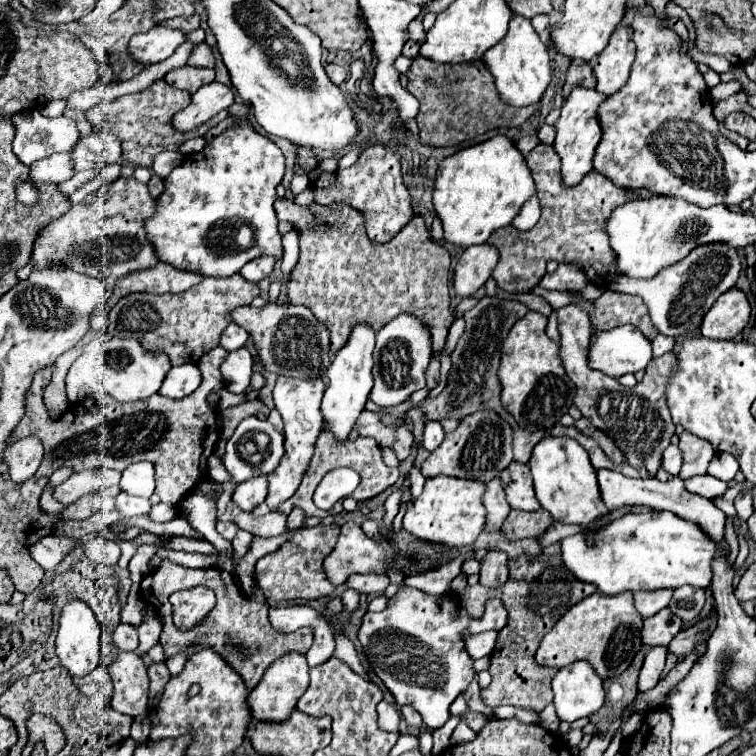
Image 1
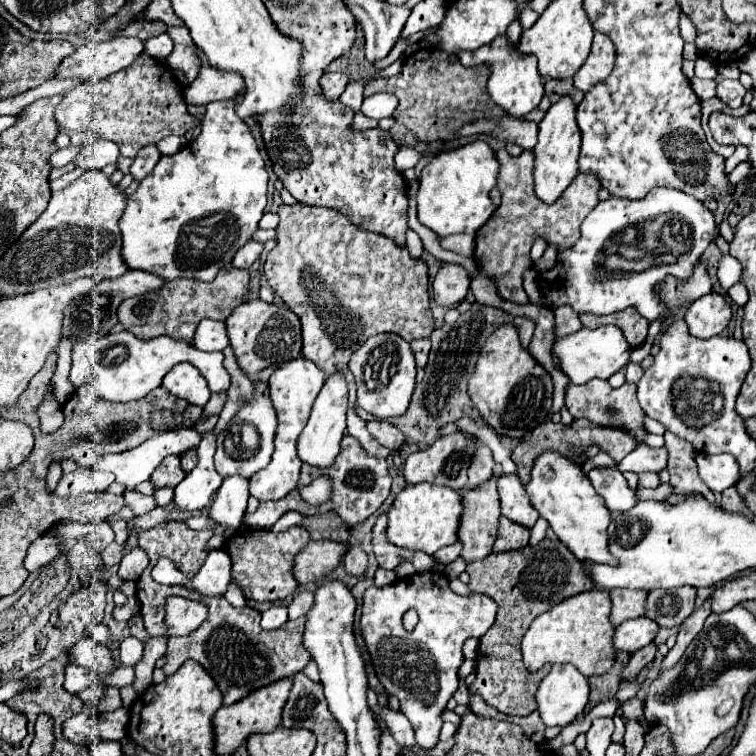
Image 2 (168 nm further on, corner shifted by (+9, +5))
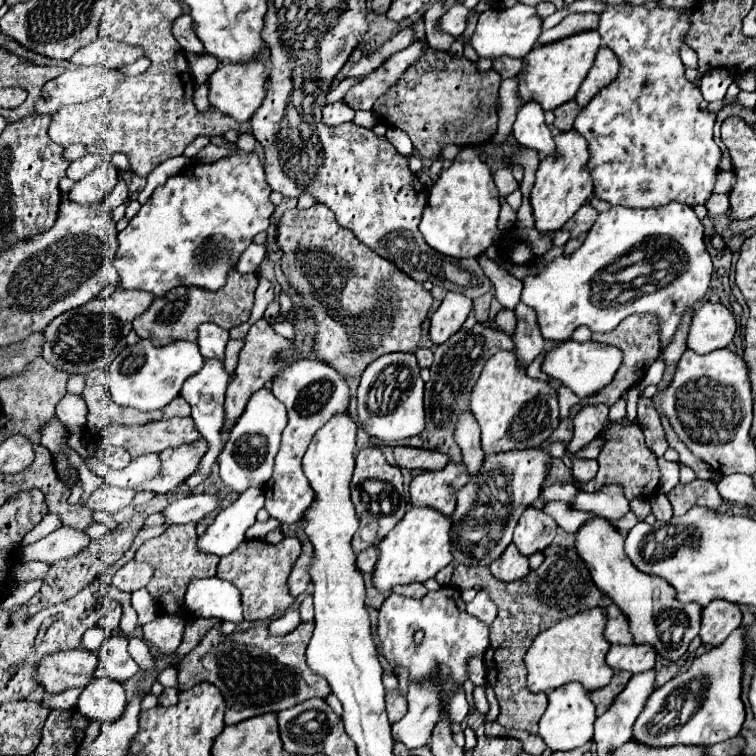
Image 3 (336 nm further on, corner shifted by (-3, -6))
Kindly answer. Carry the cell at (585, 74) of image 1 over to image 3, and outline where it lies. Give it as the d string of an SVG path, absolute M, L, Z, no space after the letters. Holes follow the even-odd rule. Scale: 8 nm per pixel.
M570 100L568 104L562 104L562 106L554 112L554 116L556 116L554 126L556 126L560 132L572 130L572 124L574 124L578 112L580 112L580 106L578 106L574 100Z

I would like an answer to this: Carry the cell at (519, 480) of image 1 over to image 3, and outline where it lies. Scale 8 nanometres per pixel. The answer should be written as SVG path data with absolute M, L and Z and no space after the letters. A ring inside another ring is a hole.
M534 506L526 508L514 528L512 544L518 548L520 554L532 556L544 550L546 546L550 546L550 542L554 540L556 528L558 528L556 522L548 514L544 514L542 510L536 510Z

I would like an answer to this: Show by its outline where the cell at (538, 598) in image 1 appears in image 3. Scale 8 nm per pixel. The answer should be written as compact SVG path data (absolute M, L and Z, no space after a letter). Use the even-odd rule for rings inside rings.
M552 544L544 550L544 556L546 558L538 570L530 572L524 580L516 580L512 584L500 584L500 580L492 580L488 568L472 568L458 564L452 574L454 588L466 590L470 586L474 588L474 584L486 586L490 598L498 606L498 618L490 626L490 646L484 652L486 682L494 688L494 694L500 704L498 724L508 730L528 730L534 734L538 734L536 724L544 714L548 698L544 692L528 692L524 652L542 630L554 626L564 616L574 616L590 608L606 608L610 604L610 600L594 586L584 560L574 548Z

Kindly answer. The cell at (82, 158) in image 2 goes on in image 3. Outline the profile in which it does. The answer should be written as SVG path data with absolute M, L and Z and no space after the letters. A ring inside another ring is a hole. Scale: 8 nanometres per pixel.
M106 162L104 166L96 168L96 172L90 172L86 178L76 182L68 198L82 206L96 206L110 196L116 184L118 184L118 170L112 162Z

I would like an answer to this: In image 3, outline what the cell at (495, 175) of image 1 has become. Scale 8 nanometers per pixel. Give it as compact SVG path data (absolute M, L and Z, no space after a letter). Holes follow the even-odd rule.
M460 148L450 168L442 170L438 182L430 188L428 204L422 214L420 232L426 244L444 256L476 258L486 252L498 230L500 194L492 180L490 168L480 160L478 148Z

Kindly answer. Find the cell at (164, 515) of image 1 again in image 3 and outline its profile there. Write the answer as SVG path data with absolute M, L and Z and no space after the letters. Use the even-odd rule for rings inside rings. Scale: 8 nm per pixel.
M212 358L212 360L204 360L204 366L194 376L190 376L182 386L180 396L192 406L192 418L196 422L196 428L202 432L204 440L208 442L208 452L200 460L198 470L186 480L186 484L190 488L196 488L206 480L206 476L210 474L210 468L216 464L216 458L222 450L222 440L220 440L220 426L222 426L222 416L224 416L222 404L224 404L224 392L226 392L226 386L230 384L230 380L232 380L232 376L224 370L224 362Z

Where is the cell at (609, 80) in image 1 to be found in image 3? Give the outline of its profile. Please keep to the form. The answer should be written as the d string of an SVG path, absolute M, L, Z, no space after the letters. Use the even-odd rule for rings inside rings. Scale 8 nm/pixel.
M600 47L592 68L588 72L578 94L576 94L576 102L578 106L586 106L588 100L592 100L592 96L596 92L600 92L604 86L610 84L612 78L616 78L616 72L618 72L618 62L616 62L616 56L614 52L608 47Z

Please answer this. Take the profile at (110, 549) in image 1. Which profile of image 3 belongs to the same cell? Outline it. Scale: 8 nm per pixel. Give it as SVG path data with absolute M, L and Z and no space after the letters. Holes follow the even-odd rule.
M130 560L126 566L122 566L112 580L112 586L122 592L134 592L140 588L146 588L150 578L154 576L154 568L146 562Z

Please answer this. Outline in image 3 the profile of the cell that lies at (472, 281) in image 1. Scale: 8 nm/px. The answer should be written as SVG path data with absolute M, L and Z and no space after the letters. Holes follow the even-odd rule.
M448 292L440 308L430 318L430 340L438 346L456 334L472 310L472 300L466 296Z

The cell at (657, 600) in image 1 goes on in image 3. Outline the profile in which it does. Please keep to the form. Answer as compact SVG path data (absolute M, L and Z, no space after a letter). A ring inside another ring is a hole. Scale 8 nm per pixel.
M610 604L606 608L606 616L608 616L608 622L606 622L606 628L604 628L604 638L610 644L622 644L622 646L632 644L632 636L628 632L628 620L620 612L620 608Z

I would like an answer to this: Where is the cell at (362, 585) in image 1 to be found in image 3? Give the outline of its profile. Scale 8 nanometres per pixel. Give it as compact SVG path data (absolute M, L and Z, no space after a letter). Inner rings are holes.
M372 546L372 548L366 548L364 552L360 552L358 554L358 560L356 560L356 566L358 566L358 570L360 572L372 572L372 568L374 568L374 564L376 564L376 560L378 560L378 554L376 554L376 546Z

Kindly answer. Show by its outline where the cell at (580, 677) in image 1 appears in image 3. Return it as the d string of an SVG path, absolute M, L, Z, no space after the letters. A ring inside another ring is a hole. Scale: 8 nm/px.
M572 682L548 694L548 708L538 722L538 734L552 752L574 750L592 740L594 720L596 720L596 712L594 712L594 704L588 700L588 692L580 684Z

